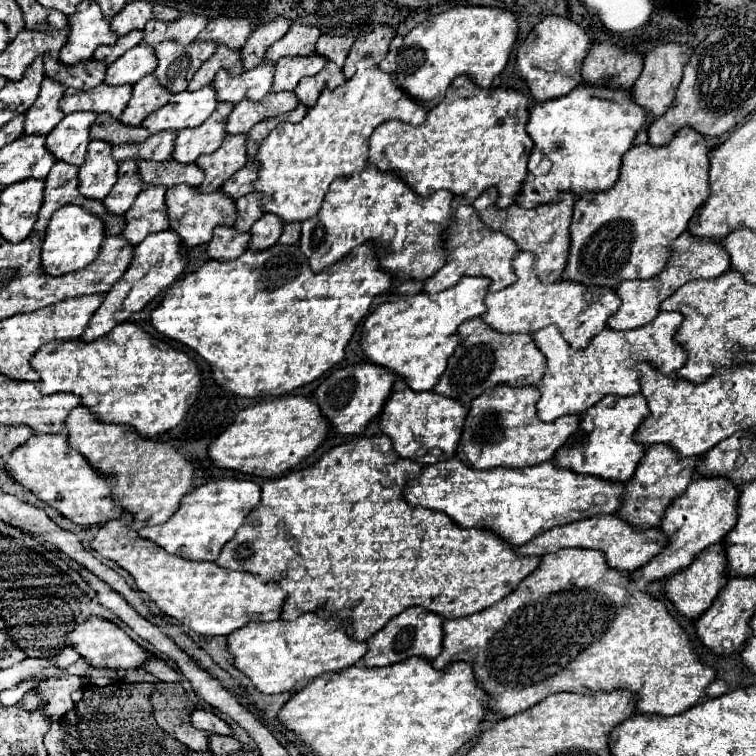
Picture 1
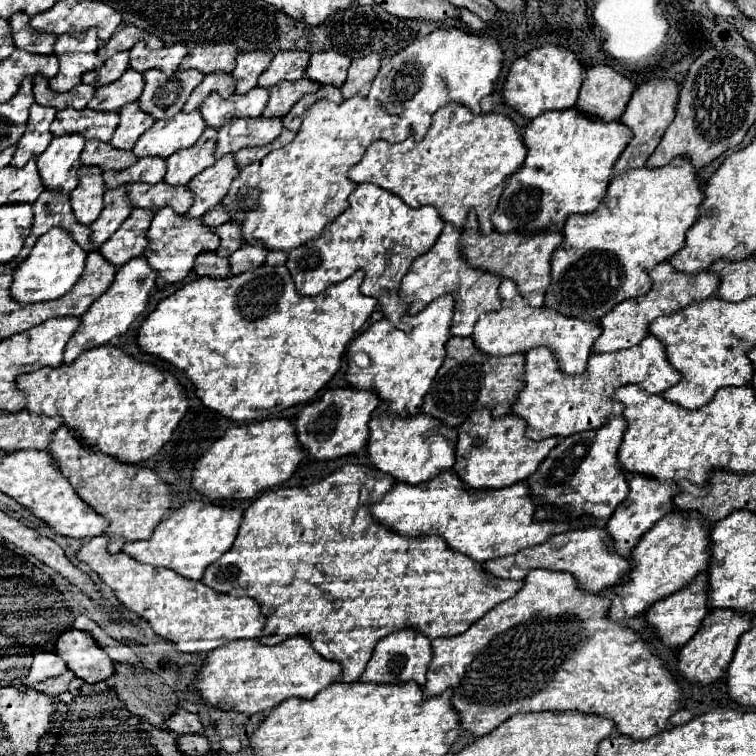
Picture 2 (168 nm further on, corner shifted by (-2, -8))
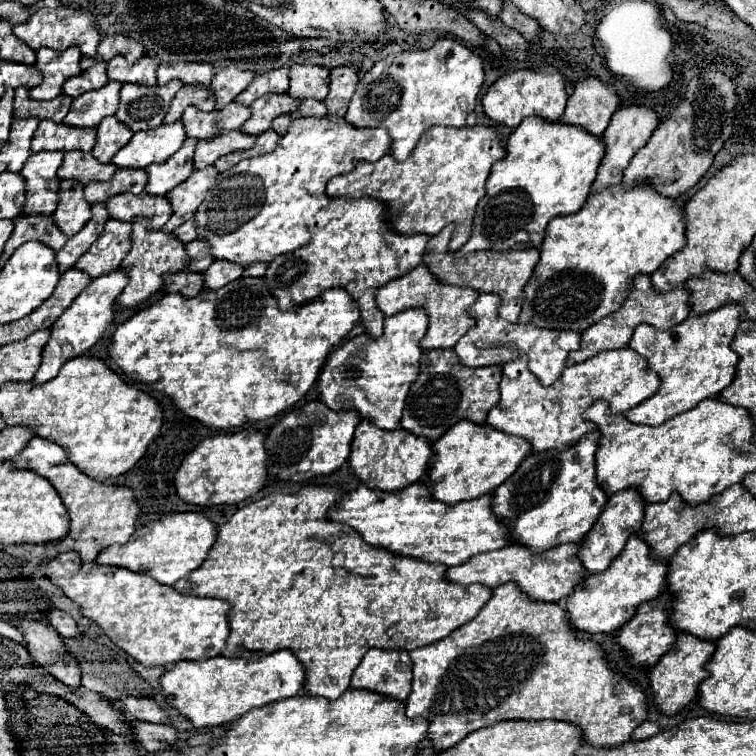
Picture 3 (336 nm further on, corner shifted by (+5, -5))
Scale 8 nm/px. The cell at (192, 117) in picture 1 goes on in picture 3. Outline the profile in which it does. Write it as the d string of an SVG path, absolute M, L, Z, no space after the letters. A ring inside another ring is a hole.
M177 120L177 122L173 122L173 124L161 124L161 126L157 126L157 128L151 128L151 130L147 130L147 132L137 132L115 156L113 156L113 164L117 166L117 168L147 168L149 164L153 164L153 162L165 162L171 154L175 154L179 148L181 148L181 144L185 142L185 128L183 128L183 124Z

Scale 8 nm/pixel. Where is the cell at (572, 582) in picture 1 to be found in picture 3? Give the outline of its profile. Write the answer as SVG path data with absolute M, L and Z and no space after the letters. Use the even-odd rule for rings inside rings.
M511 582L495 588L493 596L489 598L489 602L479 610L479 614L473 620L469 620L467 624L463 624L461 628L457 628L455 632L451 632L443 640L439 640L435 644L429 644L429 646L421 646L417 650L411 650L409 654L411 654L409 658L413 662L413 682L411 682L411 694L409 694L407 704L405 704L407 706L407 716L409 718L421 716L421 718L425 718L429 722L427 738L431 740L431 746L433 746L435 752L447 750L447 748L455 746L467 734L471 734L471 732L475 732L479 728L485 728L489 724L503 722L503 720L563 720L563 722L571 722L577 728L581 728L585 744L589 744L589 746L601 746L601 748L611 748L611 746L625 744L631 738L633 730L641 722L645 722L645 718L647 718L647 698L645 698L645 692L639 686L635 686L631 680L623 678L621 674L617 674L617 672L613 672L609 668L609 662L605 660L603 650L595 642L583 640L581 632L573 630L573 626L569 624L569 618L567 618L565 610L561 610L557 604L549 604L549 602L531 602Z

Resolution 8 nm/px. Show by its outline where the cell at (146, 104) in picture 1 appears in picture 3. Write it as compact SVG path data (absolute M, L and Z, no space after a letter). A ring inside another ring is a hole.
M107 116L97 126L97 142L91 150L93 158L99 160L101 164L109 164L113 154L119 148L123 148L131 136L133 136L133 132L125 124L121 124L115 116Z

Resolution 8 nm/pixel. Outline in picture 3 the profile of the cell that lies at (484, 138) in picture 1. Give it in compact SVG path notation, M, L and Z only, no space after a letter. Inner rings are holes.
M433 126L425 136L419 140L417 148L405 162L393 160L391 154L385 154L377 162L359 162L357 168L349 174L335 176L327 184L327 194L329 198L375 198L387 206L387 218L389 218L389 228L397 234L417 234L423 232L427 236L435 236L445 228L447 224L455 224L449 250L457 252L471 234L471 222L475 216L477 202L485 194L485 182L491 172L491 166L505 156L505 148L499 144L495 128L487 126L473 126L473 128L443 128L443 126Z

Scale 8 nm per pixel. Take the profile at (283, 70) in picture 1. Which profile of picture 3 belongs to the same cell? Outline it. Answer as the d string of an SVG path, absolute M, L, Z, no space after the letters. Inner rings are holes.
M287 94L261 96L251 104L251 118L239 130L245 134L251 134L251 136L257 136L271 128L273 118L277 118L281 114L295 112L299 104L301 104L299 100L293 100Z

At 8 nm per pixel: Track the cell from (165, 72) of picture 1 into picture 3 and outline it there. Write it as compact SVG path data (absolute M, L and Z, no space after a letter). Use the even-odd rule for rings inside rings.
M171 80L165 86L125 84L119 96L119 110L115 112L117 120L133 132L161 126L163 116L169 110L169 102L181 86L183 84L179 84L179 80Z

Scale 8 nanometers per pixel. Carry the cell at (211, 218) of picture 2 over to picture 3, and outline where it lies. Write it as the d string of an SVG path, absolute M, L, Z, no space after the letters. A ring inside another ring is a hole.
M193 220L185 222L183 226L179 226L177 230L173 230L173 236L183 242L183 244L189 244L193 240L193 234L195 234L195 226L193 226Z

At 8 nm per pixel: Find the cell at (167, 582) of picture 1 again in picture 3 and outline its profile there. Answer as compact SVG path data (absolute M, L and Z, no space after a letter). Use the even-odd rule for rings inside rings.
M65 552L45 566L43 576L59 586L81 608L81 614L95 622L113 644L143 666L219 656L229 636L229 604L225 600L185 596L145 574L115 566L97 566L95 562L81 564L75 552Z

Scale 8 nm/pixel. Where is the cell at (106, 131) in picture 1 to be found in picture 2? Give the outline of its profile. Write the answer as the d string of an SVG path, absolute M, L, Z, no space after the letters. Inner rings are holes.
M88 139L86 147L80 155L82 165L98 165L102 169L126 169L132 167L138 159L132 155L132 151L116 151L110 143L96 143L96 139Z

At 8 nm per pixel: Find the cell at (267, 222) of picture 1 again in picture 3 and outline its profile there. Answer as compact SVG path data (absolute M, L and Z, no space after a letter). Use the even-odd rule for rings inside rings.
M215 260L205 272L205 288L207 290L215 290L215 288L223 288L225 284L237 280L241 276L243 268L237 264L229 264L227 260Z

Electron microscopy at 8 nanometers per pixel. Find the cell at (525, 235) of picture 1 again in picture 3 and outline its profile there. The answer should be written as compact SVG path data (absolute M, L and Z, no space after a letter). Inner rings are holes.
M449 224L437 236L429 238L421 264L425 264L441 284L473 288L479 294L483 294L483 292L497 294L501 298L499 316L509 322L517 322L521 304L523 304L523 286L531 278L531 272L539 260L539 252L535 248L529 248L529 250L515 250L515 252L513 250L509 250L509 252L473 252L473 254L457 256L453 252L447 252L451 234L453 234L453 224Z

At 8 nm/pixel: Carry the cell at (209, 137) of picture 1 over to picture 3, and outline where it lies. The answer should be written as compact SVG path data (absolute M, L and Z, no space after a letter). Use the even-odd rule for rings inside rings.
M187 138L185 144L169 160L165 160L165 164L151 164L149 168L145 168L149 178L145 192L151 196L165 196L177 184L185 182L193 172L195 146L197 146L197 140Z

